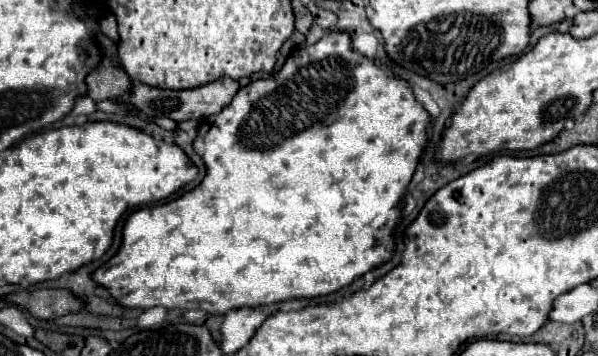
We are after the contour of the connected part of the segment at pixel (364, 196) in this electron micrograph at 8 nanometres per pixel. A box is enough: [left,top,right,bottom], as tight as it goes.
[92,31,430,313]

